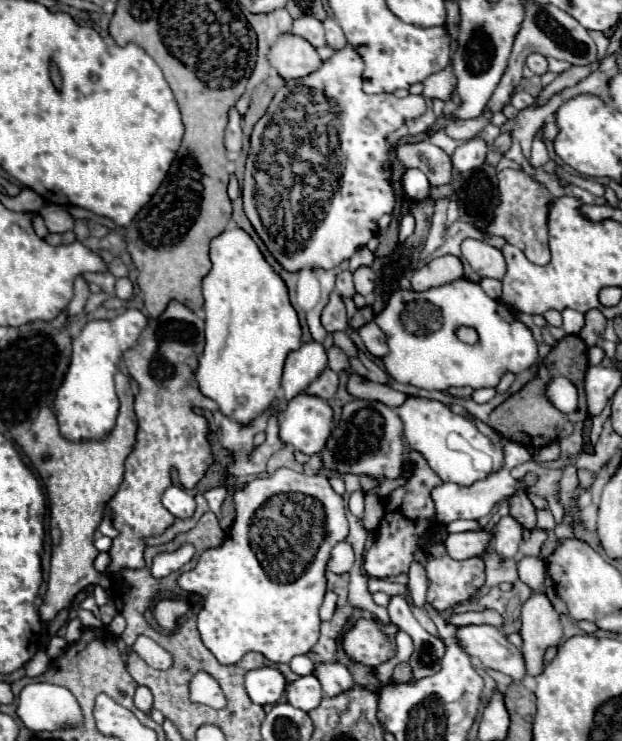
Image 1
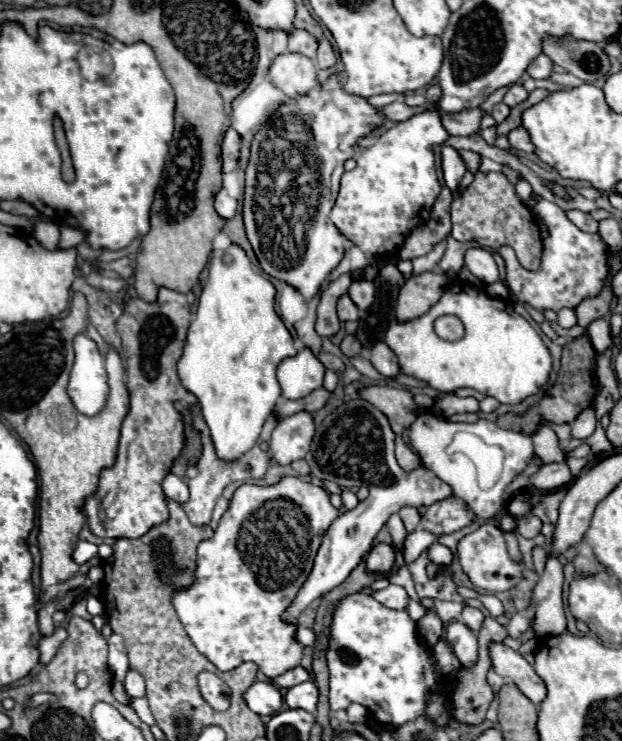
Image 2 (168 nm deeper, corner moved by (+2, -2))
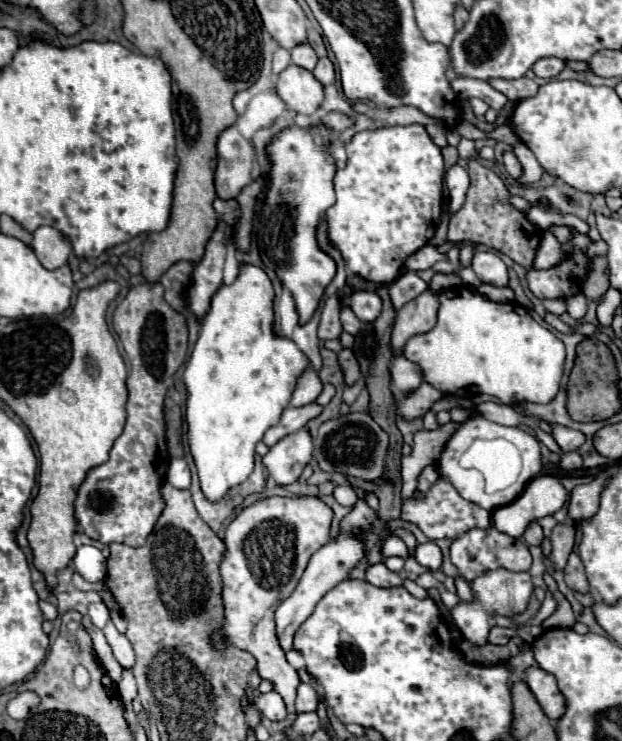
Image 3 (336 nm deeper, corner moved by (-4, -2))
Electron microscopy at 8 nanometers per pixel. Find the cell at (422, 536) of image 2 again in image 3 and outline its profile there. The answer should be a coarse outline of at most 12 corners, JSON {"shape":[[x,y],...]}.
{"shape":[[388,537],[382,557],[408,559],[408,549],[400,537]]}

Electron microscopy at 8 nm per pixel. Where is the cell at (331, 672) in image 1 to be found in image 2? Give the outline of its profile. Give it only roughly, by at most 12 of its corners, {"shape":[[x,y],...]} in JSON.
{"shape":[[356,593],[328,645],[330,709],[380,723],[446,693],[408,611]]}

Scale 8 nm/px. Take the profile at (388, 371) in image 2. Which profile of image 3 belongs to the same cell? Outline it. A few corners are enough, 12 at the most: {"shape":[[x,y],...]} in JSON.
{"shape":[[402,357],[392,361],[392,383],[402,397],[420,387],[422,369]]}

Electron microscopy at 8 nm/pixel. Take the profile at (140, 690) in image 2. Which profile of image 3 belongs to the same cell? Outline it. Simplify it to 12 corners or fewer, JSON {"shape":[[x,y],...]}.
{"shape":[[112,621],[104,637],[122,667],[134,665],[130,641],[118,633]]}

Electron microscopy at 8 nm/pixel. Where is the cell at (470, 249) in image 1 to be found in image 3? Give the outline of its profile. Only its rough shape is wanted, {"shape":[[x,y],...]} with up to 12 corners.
{"shape":[[478,251],[472,269],[496,287],[508,285],[508,267],[492,251]]}

